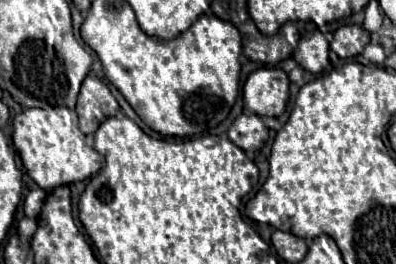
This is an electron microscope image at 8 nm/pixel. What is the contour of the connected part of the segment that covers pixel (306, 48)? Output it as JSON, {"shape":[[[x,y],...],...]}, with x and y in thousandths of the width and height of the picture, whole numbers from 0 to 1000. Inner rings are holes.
{"shape":[[[798,117],[758,148],[753,178],[737,201],[742,231],[783,277],[813,277],[828,254],[828,155]]]}

